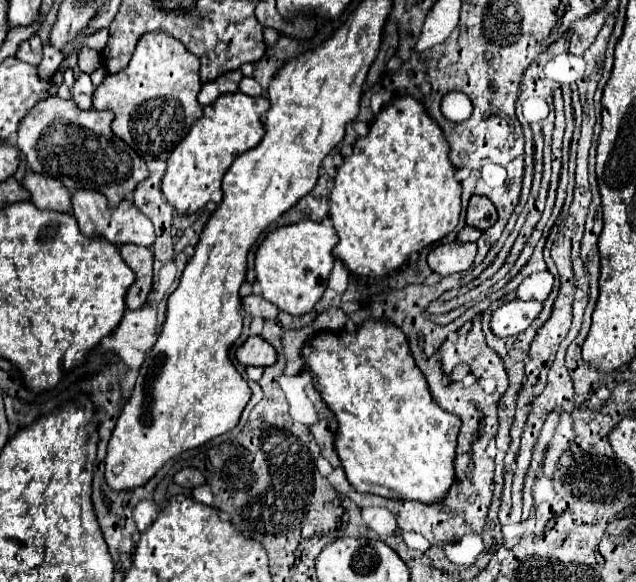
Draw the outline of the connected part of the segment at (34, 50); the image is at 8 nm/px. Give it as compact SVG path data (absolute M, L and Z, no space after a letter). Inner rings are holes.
M38 35L22 41L18 45L18 51L16 51L16 57L30 63L30 65L38 65L42 61L42 41Z

